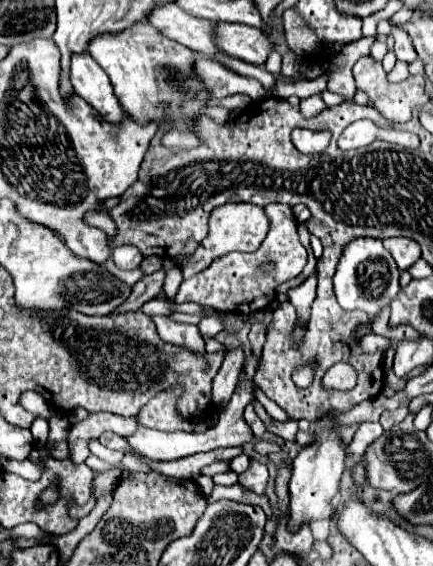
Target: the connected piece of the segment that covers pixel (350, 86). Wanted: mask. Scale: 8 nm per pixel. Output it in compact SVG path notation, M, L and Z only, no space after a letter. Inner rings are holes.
M361 37L357 43L345 45L339 55L329 59L329 67L325 73L327 73L327 89L331 93L337 93L341 97L355 95L355 81L351 75L351 67L359 57L369 55L369 49L373 43L375 43L375 37Z

